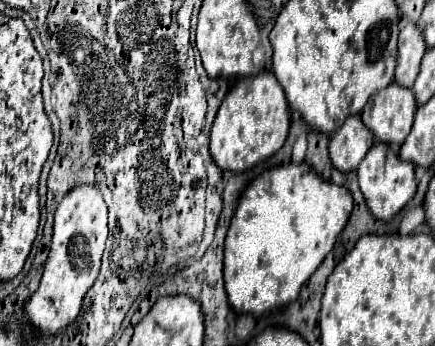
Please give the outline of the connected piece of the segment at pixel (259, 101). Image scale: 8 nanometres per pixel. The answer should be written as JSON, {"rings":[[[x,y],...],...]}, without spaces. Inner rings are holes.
{"rings":[[[261,71],[255,77],[243,77],[223,99],[211,127],[211,155],[223,171],[241,173],[259,161],[275,155],[289,133],[291,113],[285,93],[273,73]]]}

